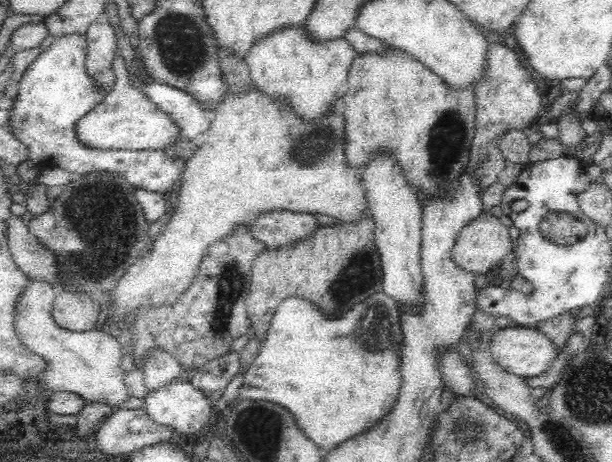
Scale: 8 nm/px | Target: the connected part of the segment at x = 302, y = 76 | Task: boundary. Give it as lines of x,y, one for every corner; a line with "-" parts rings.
303,22
260,36
248,48
245,59
250,68
250,79
258,89
276,97
286,96
294,104
294,109
309,120
334,105
356,57
356,51
343,37
318,40

